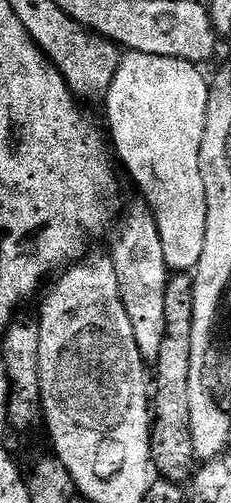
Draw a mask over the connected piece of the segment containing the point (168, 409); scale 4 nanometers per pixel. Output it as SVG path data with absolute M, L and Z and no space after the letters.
M172 274L169 275L168 285L166 286L166 334L162 341L162 350L159 360L154 367L154 419L152 421L152 465L156 468L156 476L174 482L175 484L184 486L193 479L198 469L198 453L194 446L194 438L192 437L192 419L190 418L190 334L194 326L194 280L188 274Z

